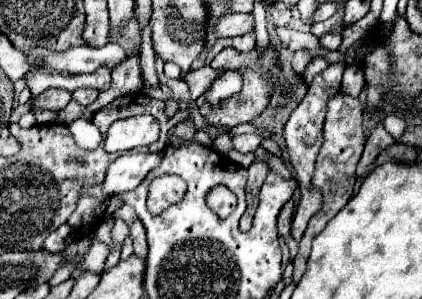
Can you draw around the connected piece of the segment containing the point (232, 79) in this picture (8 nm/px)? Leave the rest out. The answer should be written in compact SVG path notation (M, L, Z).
M227 71L223 73L209 89L209 93L201 95L195 103L201 105L205 102L205 99L211 103L213 109L219 109L221 100L229 99L233 95L239 95L241 93L241 75L237 71Z

